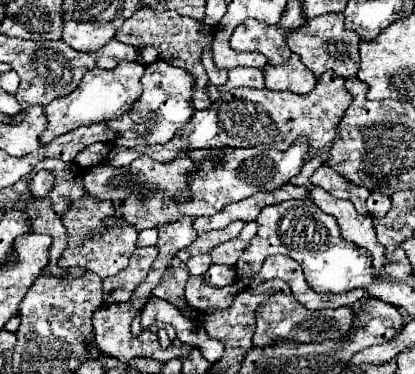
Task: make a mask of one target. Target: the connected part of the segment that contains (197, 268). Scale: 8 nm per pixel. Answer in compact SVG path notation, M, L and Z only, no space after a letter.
M196 256L196 258L190 258L190 260L186 262L186 268L188 268L188 272L190 272L192 276L204 276L210 266L212 266L210 256Z

